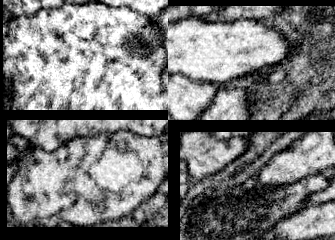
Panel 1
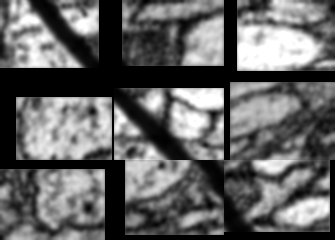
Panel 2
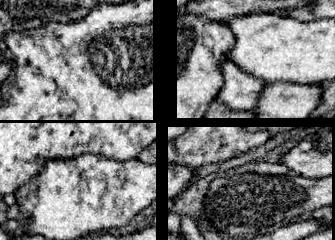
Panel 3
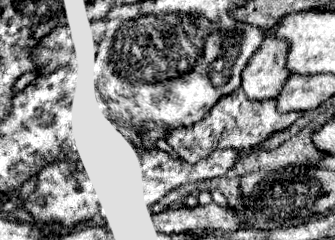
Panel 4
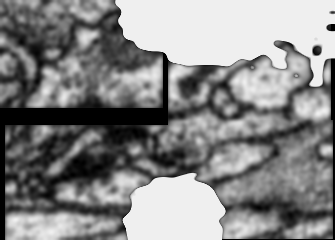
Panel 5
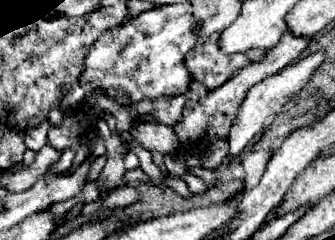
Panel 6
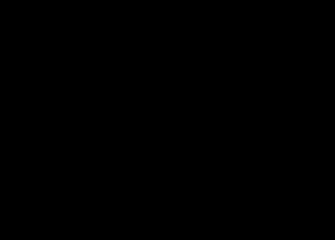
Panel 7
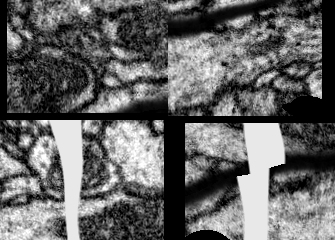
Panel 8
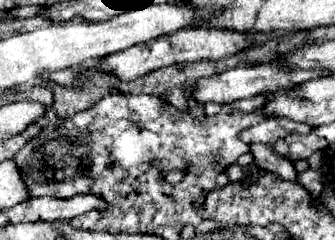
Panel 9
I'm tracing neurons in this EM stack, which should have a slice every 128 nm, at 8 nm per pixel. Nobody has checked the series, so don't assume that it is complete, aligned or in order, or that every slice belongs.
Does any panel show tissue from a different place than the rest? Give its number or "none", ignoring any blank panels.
8

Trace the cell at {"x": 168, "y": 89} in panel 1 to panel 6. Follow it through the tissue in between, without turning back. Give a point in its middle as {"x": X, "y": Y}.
{"x": 261, "y": 24}

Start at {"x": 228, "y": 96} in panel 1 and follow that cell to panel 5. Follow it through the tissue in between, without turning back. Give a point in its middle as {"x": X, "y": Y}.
{"x": 317, "y": 103}

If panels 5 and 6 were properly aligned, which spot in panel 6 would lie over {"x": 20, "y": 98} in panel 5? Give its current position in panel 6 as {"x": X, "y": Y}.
{"x": 37, "y": 178}

